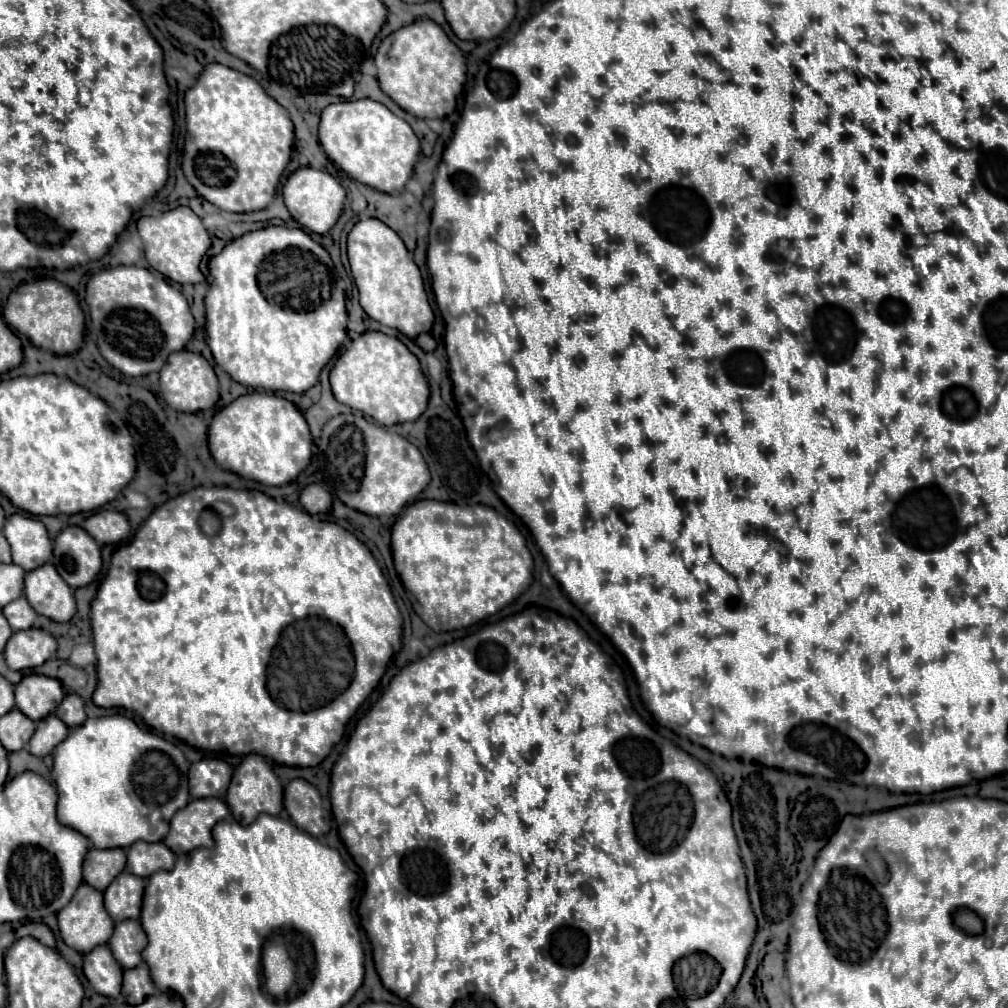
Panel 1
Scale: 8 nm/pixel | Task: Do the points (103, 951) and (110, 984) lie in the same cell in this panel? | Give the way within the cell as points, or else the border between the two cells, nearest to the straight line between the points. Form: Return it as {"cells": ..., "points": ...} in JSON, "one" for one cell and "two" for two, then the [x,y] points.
{"cells":"one","points":[[97,967],[112,977]]}

